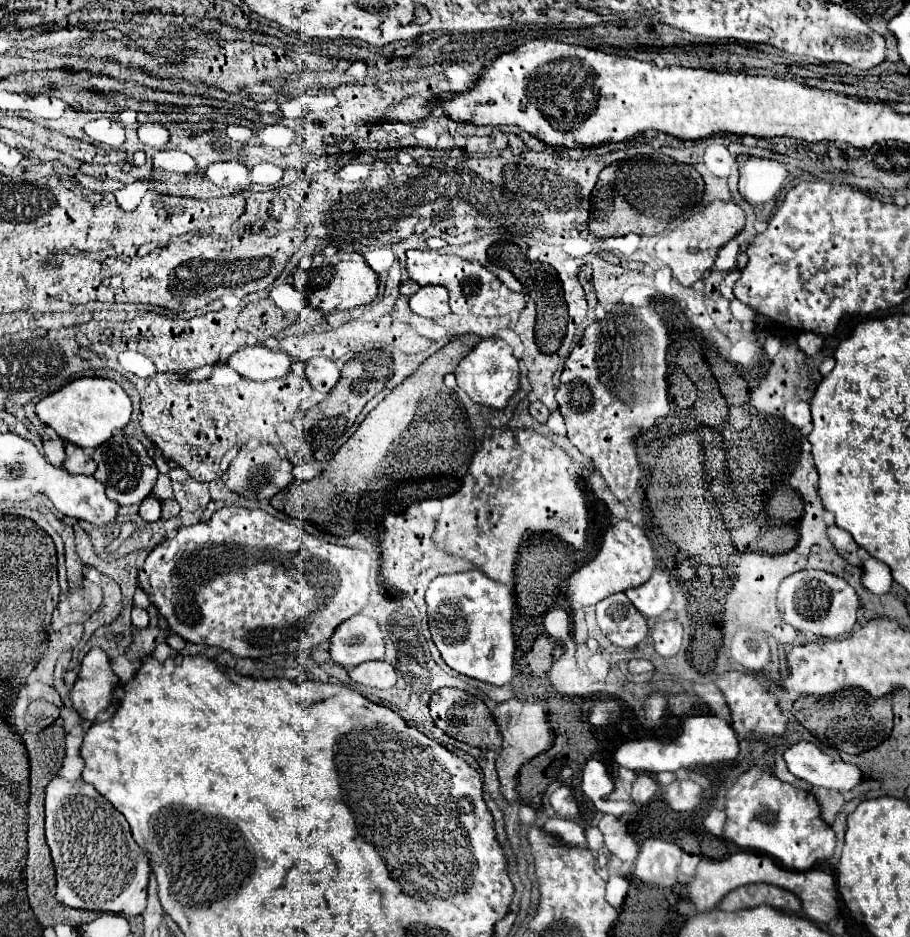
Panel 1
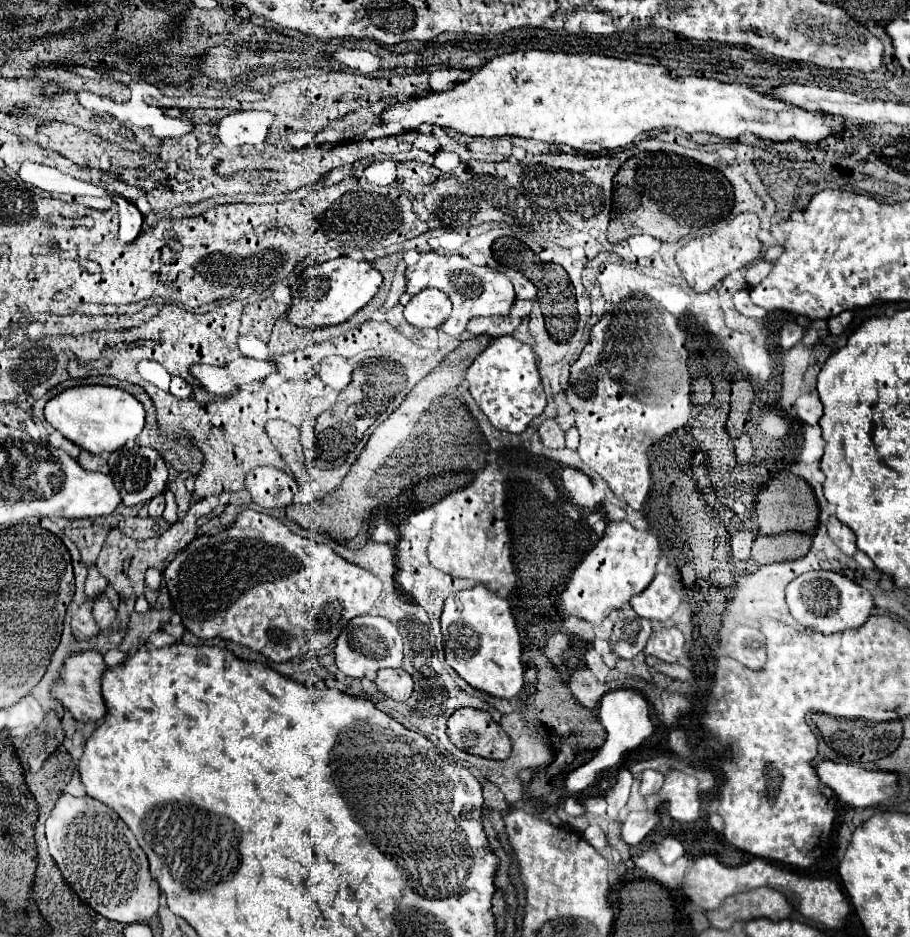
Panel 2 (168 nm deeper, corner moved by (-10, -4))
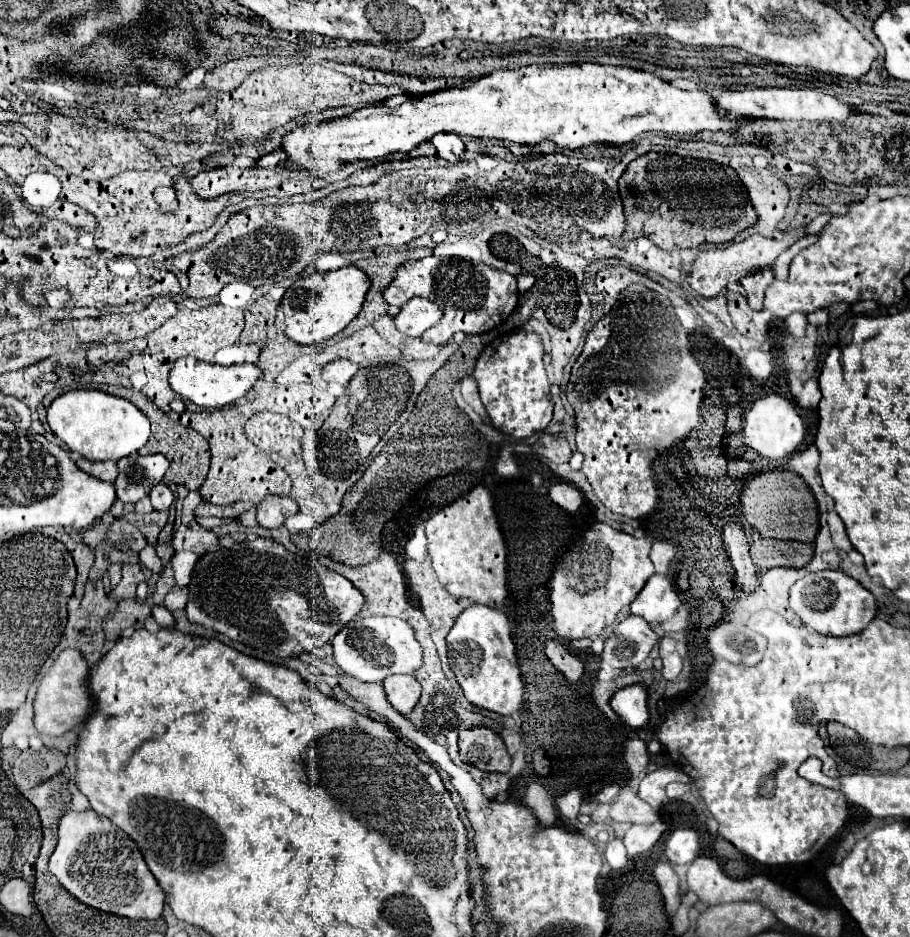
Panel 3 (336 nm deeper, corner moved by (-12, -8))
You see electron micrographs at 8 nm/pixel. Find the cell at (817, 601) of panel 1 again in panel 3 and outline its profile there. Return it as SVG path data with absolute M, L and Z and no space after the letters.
M824 570L800 578L790 588L790 606L806 626L828 636L858 634L876 616L876 600L872 592L868 592L852 576L836 570Z

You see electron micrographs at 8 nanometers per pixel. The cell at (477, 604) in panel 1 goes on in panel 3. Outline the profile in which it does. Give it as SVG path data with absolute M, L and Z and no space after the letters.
M483 604L466 608L456 618L446 640L450 668L470 704L502 716L512 716L522 708L524 682L518 670L516 648L510 638L510 622L501 608L486 608Z

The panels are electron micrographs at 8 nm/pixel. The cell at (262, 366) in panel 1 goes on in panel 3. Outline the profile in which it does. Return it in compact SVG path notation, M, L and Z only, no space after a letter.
M180 358L172 364L172 370L168 374L170 388L184 400L194 402L200 408L222 408L226 404L236 402L242 398L262 376L262 370L256 364L234 364L234 366L220 366L220 364L208 364L194 358Z

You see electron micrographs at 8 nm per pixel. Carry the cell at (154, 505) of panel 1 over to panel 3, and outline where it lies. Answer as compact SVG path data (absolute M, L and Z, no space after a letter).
M160 482L158 486L152 488L150 500L152 500L152 506L154 506L154 508L158 508L158 510L168 510L170 504L172 504L172 500L174 500L174 494L172 494L172 490L170 490L164 482Z

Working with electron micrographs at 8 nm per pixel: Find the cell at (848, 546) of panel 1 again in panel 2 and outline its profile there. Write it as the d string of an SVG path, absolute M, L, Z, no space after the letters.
M830 516L828 534L830 534L830 538L834 540L834 544L836 544L846 556L854 556L854 552L858 550L858 548L856 548L856 538L854 538L852 530L850 530L846 524L842 524L842 522L838 522L838 518Z

